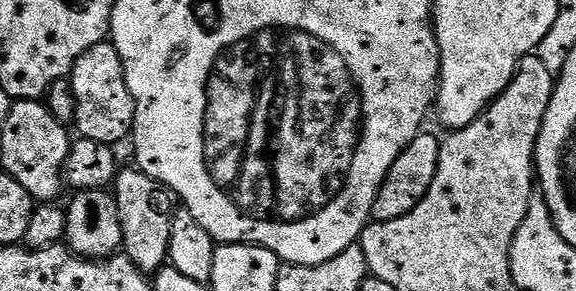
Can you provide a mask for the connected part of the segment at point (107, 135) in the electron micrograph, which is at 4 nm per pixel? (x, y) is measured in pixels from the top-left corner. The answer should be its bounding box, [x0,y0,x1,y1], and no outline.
[71,41,133,146]

